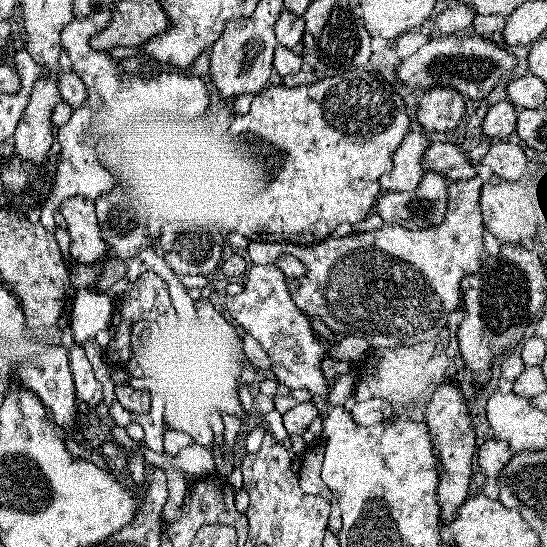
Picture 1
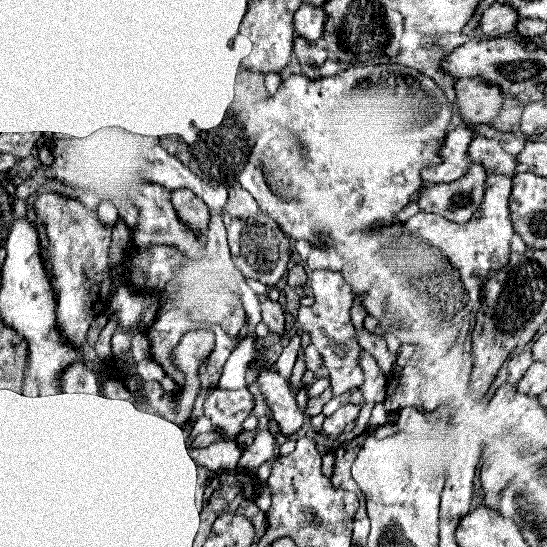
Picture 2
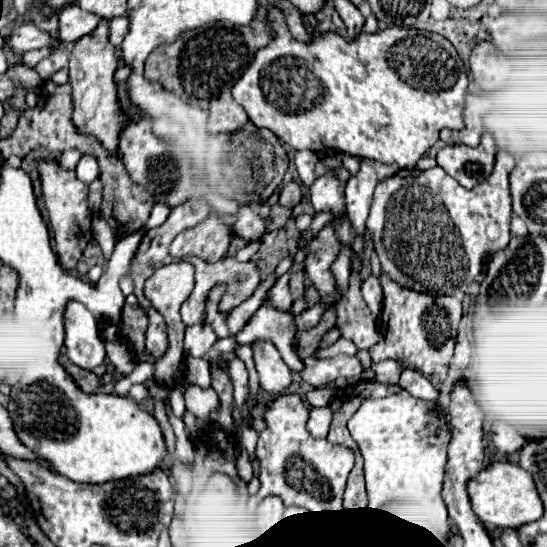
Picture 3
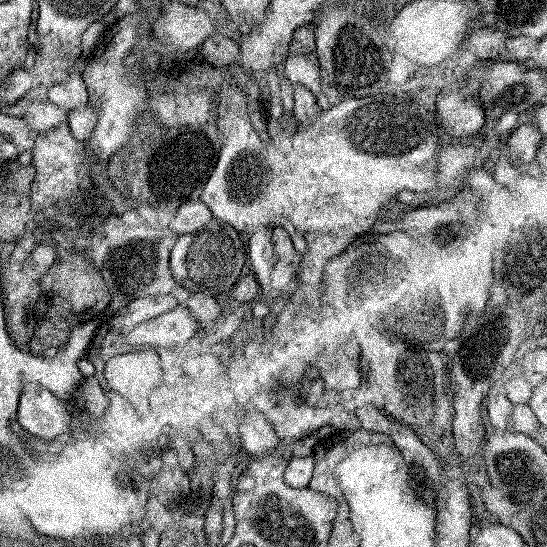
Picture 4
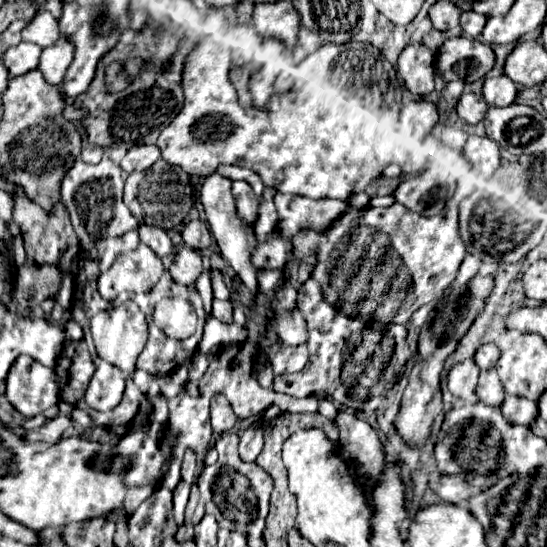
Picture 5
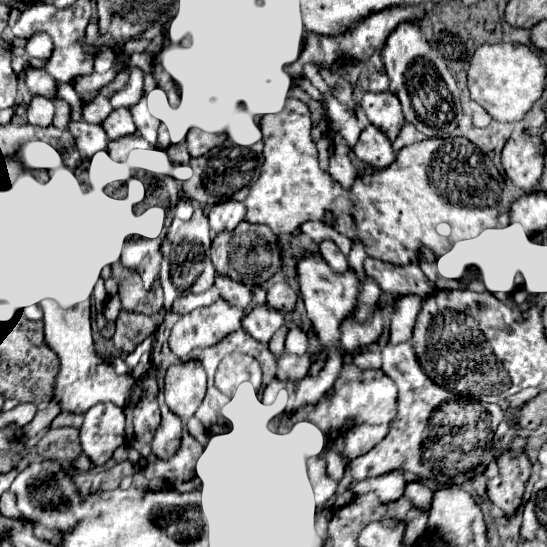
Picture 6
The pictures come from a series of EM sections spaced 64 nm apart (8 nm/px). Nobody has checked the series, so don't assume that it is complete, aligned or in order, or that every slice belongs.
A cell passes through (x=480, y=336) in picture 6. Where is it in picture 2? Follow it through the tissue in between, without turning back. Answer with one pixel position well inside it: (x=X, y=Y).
(x=425, y=274)

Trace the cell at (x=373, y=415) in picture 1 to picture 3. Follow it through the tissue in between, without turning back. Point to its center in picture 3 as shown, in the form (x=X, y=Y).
(x=419, y=387)

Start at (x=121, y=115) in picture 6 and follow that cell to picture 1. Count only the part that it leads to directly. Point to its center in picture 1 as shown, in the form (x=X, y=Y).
(x=4, y=79)

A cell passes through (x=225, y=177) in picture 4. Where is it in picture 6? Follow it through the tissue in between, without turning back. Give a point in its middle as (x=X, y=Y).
(x=450, y=193)

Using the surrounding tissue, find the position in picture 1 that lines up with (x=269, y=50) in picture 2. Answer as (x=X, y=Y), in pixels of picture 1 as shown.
(x=249, y=66)

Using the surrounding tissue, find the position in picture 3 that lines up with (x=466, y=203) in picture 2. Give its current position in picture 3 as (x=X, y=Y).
(x=471, y=173)

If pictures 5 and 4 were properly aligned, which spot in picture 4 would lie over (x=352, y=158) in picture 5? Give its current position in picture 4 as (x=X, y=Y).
(x=358, y=185)

